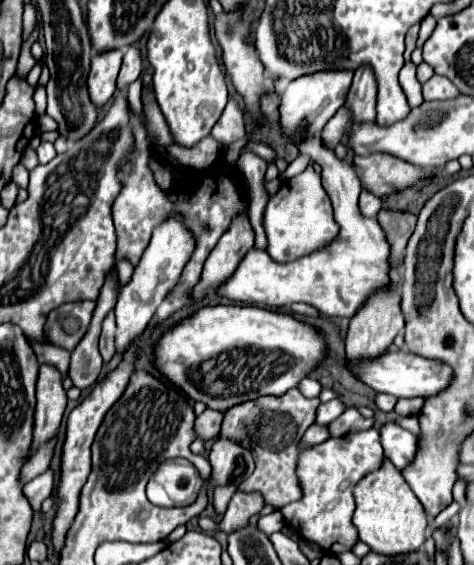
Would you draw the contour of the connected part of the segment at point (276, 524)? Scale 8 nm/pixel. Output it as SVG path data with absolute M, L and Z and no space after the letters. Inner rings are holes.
M278 511L266 515L266 517L262 517L262 519L258 521L258 529L260 529L262 533L266 533L266 535L272 535L274 531L280 531L282 527L284 527L284 519L282 519L282 515L280 515Z

